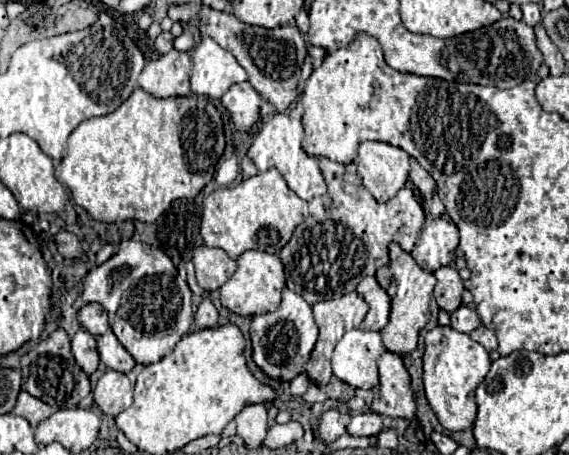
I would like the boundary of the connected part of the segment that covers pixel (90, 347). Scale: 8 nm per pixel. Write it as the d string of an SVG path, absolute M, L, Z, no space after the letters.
M79 329L73 339L71 339L71 347L73 347L73 355L75 355L75 361L81 365L81 369L91 375L97 371L99 367L99 351L97 351L97 341L95 337L85 331L85 329Z

